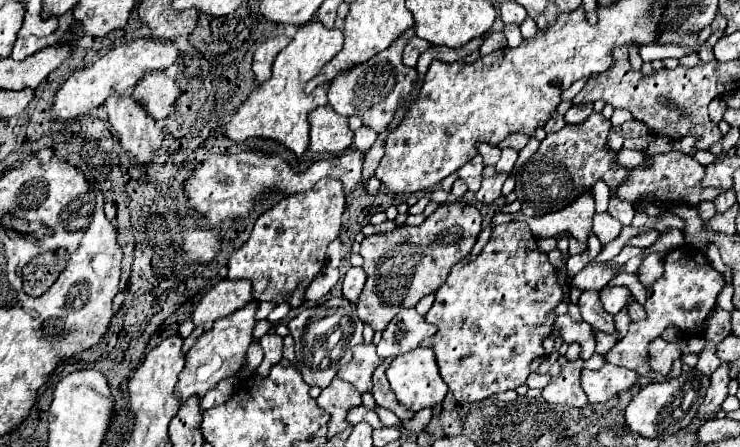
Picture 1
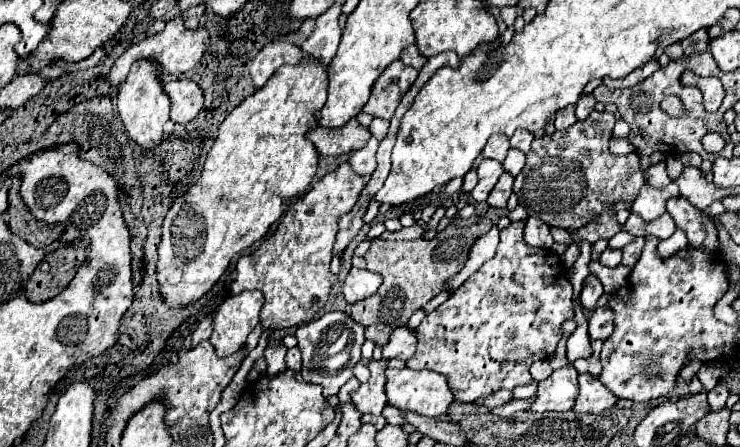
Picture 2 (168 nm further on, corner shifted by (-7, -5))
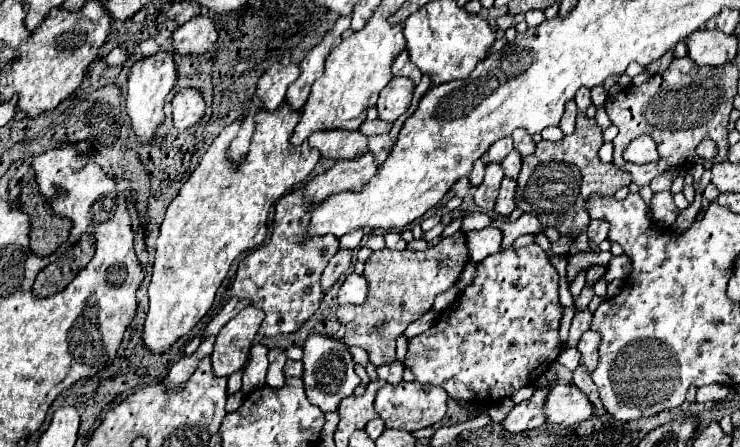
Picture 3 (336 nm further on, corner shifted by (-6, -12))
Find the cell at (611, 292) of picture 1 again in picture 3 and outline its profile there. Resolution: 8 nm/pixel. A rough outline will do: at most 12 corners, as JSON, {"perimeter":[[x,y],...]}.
{"perimeter":[[587,330],[577,350],[581,362],[595,370],[599,360],[599,332]]}

